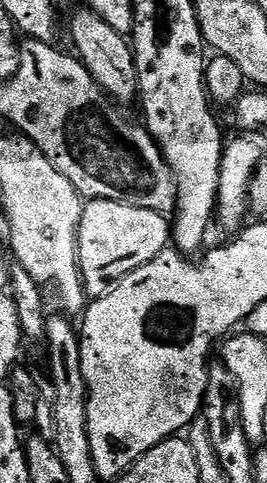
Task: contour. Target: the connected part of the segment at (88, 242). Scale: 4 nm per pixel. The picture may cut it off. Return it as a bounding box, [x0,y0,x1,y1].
[78,200,172,297]

